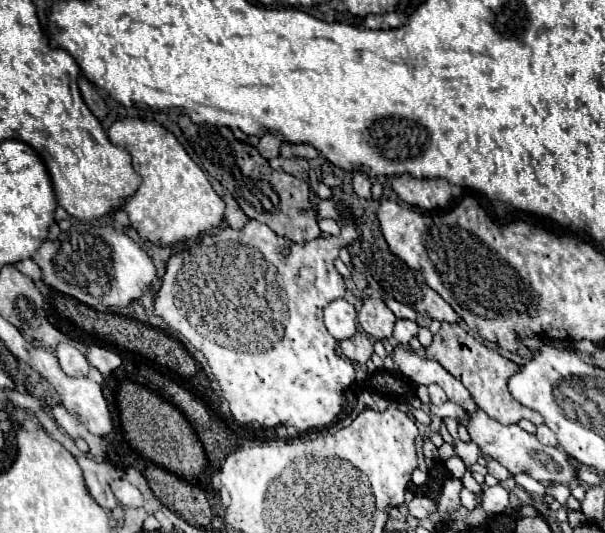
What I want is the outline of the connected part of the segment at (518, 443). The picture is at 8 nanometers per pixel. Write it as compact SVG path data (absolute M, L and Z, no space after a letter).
M481 409L477 413L467 414L467 416L469 423L466 425L466 429L471 439L485 455L489 455L495 461L499 461L501 465L505 465L511 471L511 475L527 473L541 483L543 481L547 481L547 483L569 483L569 481L577 479L579 463L575 463L575 459L571 459L563 449L545 447L543 443L537 441L535 435L523 431L519 425L501 425L499 421L487 417Z

